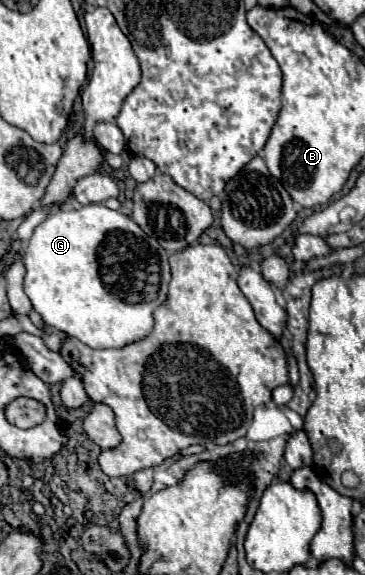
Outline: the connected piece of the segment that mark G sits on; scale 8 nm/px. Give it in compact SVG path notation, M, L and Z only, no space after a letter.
M87 204L79 210L53 210L33 232L25 254L25 294L47 326L79 338L91 348L121 348L153 332L153 310L167 298L171 268L165 248L149 238L125 214L105 204Z

